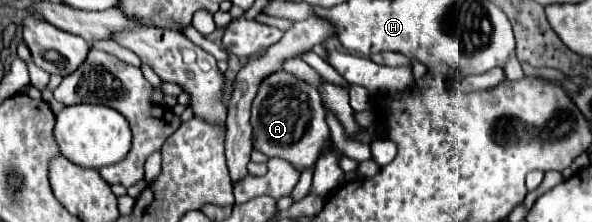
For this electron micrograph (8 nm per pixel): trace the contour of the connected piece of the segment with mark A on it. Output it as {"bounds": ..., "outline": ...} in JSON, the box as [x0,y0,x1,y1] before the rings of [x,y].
{"bounds":[249,70,331,172],"outline":[[[277,70],[259,84],[251,104],[249,122],[253,126],[253,148],[269,158],[289,160],[299,172],[303,172],[315,164],[323,146],[331,138],[325,116],[327,112],[325,108],[321,112],[321,98],[315,86],[285,70]]]}

